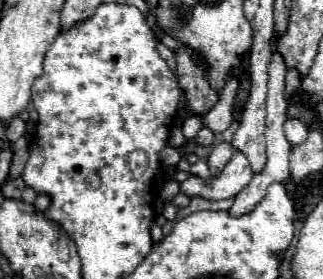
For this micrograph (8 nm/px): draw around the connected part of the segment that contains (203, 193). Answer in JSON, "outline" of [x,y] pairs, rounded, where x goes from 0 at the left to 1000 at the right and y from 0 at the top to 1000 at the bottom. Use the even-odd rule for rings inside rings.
{"outline":[[[728,545],[684,631],[622,645],[610,631],[585,631],[573,652],[560,652],[560,688],[579,703],[616,703],[635,717],[690,717],[734,703],[783,638],[783,609],[771,595],[771,573],[746,545]]]}

